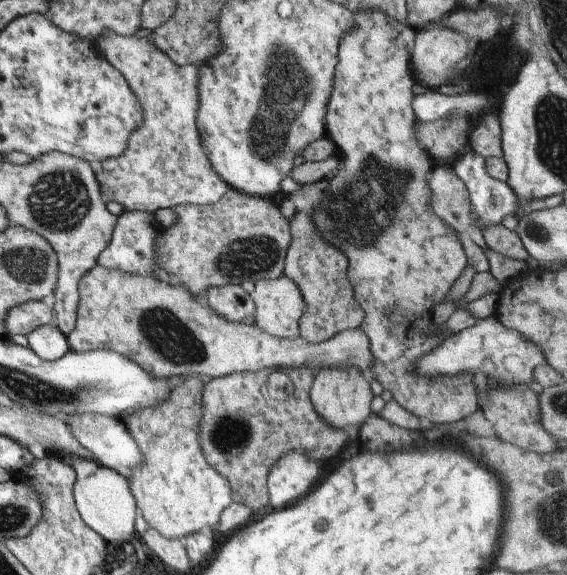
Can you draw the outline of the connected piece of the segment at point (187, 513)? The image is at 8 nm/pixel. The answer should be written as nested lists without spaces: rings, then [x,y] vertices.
[[[188,376],[184,378],[184,380],[177,381],[177,385],[172,388],[173,392],[171,393],[171,398],[168,401],[165,401],[154,409],[140,408],[140,410],[136,410],[136,412],[128,414],[128,416],[124,416],[124,418],[122,418],[124,426],[126,426],[126,430],[130,432],[132,440],[136,442],[136,446],[138,446],[138,448],[140,448],[140,452],[142,452],[142,462],[134,468],[134,474],[132,474],[132,480],[130,480],[132,496],[134,497],[136,506],[142,510],[142,516],[144,516],[149,526],[166,539],[182,540],[182,538],[184,538],[184,536],[188,536],[188,534],[194,534],[194,532],[200,533],[202,528],[207,526],[216,529],[220,526],[219,519],[221,513],[233,502],[229,483],[224,479],[224,476],[221,476],[215,469],[212,469],[207,464],[202,450],[199,448],[197,437],[199,432],[199,419],[201,418],[201,391],[203,390],[203,386],[204,385],[198,382],[198,380]]]

